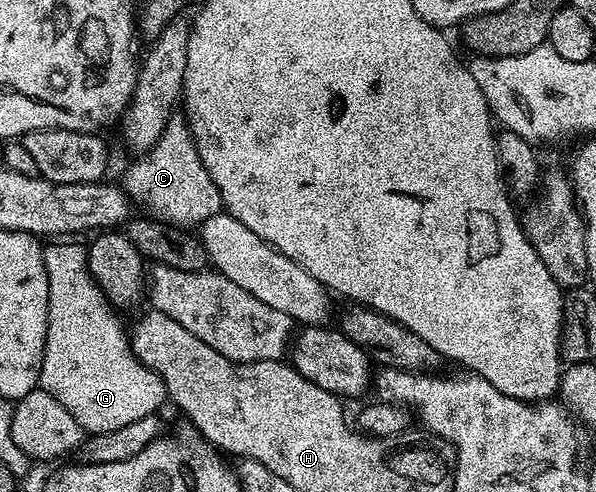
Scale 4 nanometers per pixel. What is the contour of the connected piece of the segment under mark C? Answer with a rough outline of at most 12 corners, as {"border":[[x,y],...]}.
{"border":[[169,119],[125,169],[145,212],[196,229],[224,202],[192,130]]}

